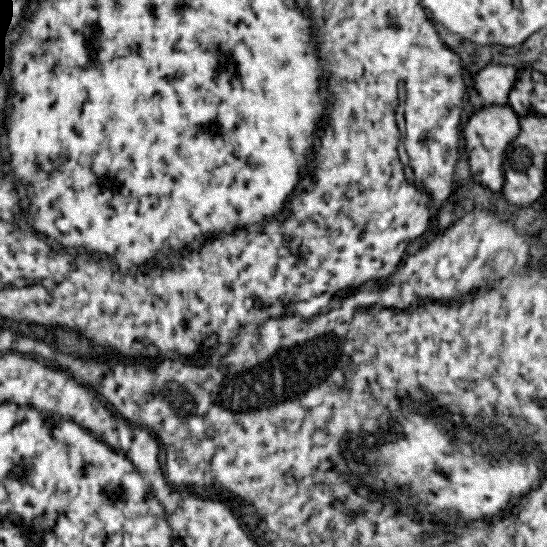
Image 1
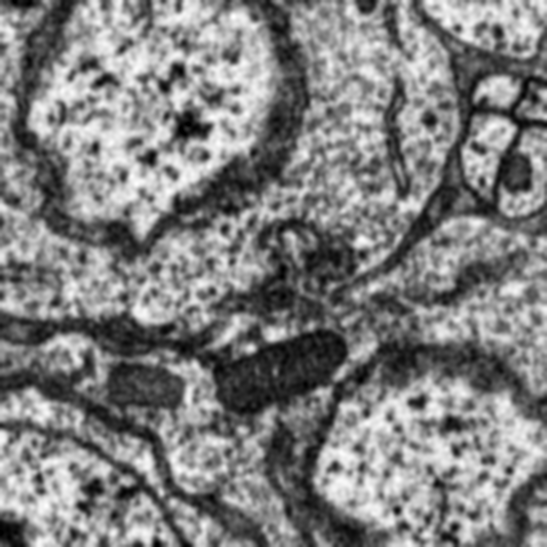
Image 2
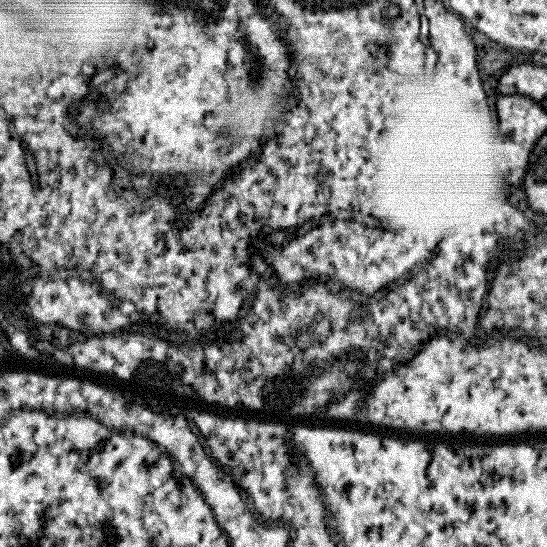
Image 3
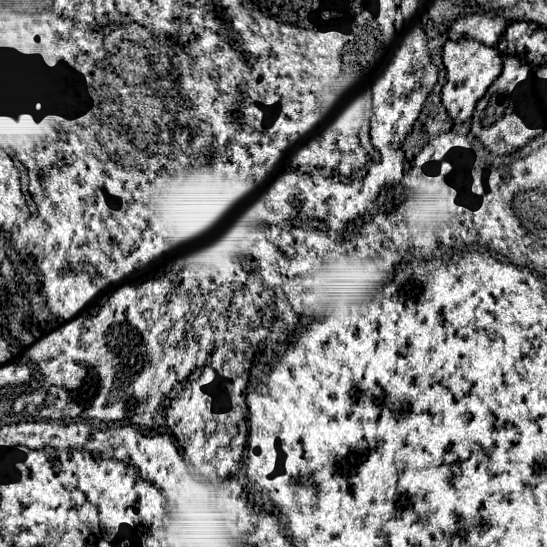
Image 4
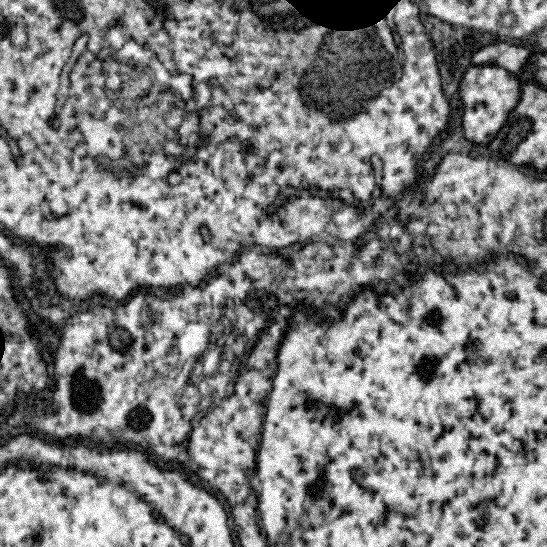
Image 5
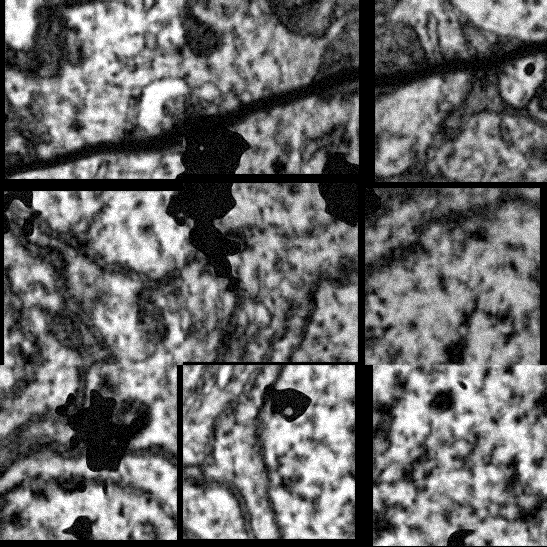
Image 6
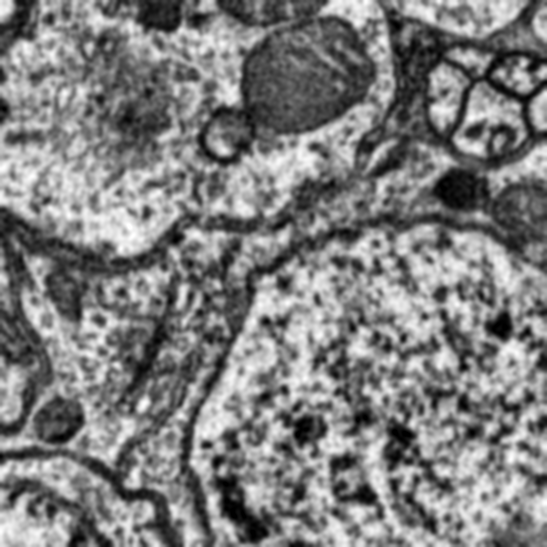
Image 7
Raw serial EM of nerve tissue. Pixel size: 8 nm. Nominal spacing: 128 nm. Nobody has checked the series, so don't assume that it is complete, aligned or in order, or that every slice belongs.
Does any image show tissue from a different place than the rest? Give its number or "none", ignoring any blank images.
none

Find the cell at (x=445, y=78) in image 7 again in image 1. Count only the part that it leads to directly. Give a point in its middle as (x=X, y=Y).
(x=488, y=130)

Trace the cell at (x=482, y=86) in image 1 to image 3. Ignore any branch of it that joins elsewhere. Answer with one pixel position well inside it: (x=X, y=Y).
(x=534, y=82)

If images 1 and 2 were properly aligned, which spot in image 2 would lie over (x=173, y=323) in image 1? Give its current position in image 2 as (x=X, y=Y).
(x=170, y=320)

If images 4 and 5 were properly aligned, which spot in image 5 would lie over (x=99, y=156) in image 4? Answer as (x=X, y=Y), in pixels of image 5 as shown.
(x=98, y=166)

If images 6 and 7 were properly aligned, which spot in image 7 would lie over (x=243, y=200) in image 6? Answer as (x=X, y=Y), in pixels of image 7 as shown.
(x=187, y=210)

